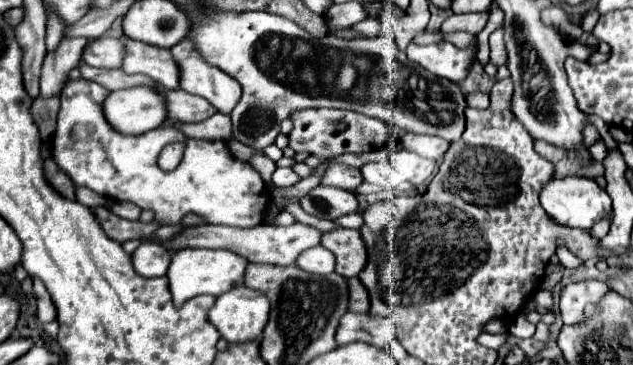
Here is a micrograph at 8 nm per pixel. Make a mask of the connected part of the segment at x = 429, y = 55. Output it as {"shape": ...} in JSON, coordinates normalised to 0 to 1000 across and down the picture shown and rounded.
{"shape":[[[706,112],[643,129],[646,162],[662,173],[668,189],[681,195],[684,205],[709,216],[716,227],[725,227],[741,205],[741,189],[750,173],[750,151],[754,151],[754,129],[728,134]]]}

